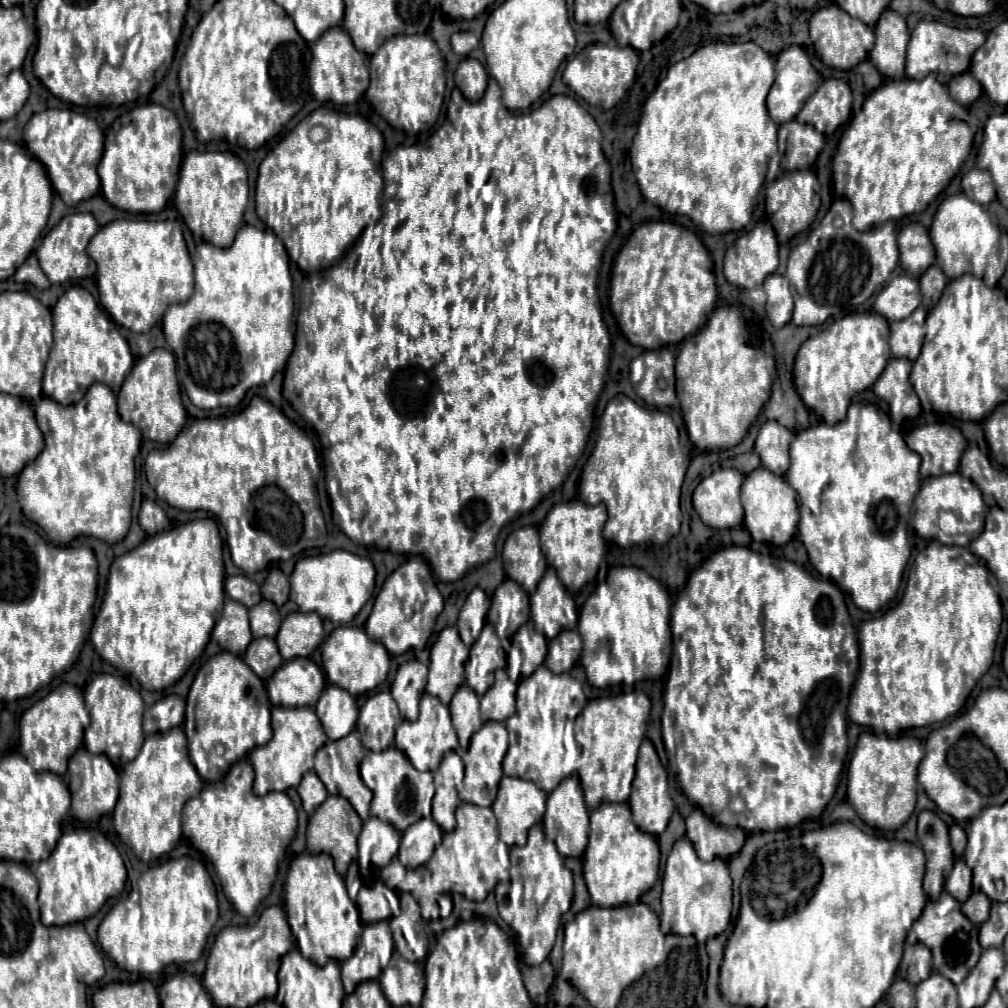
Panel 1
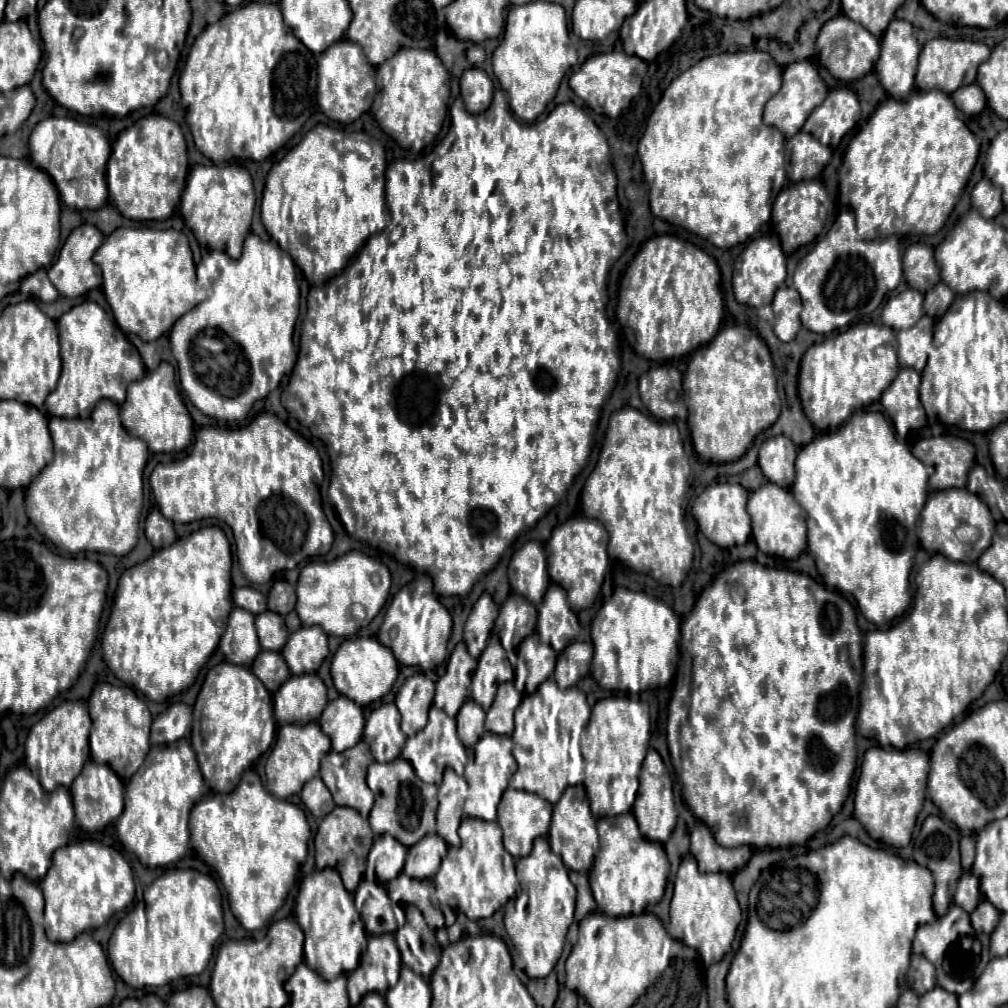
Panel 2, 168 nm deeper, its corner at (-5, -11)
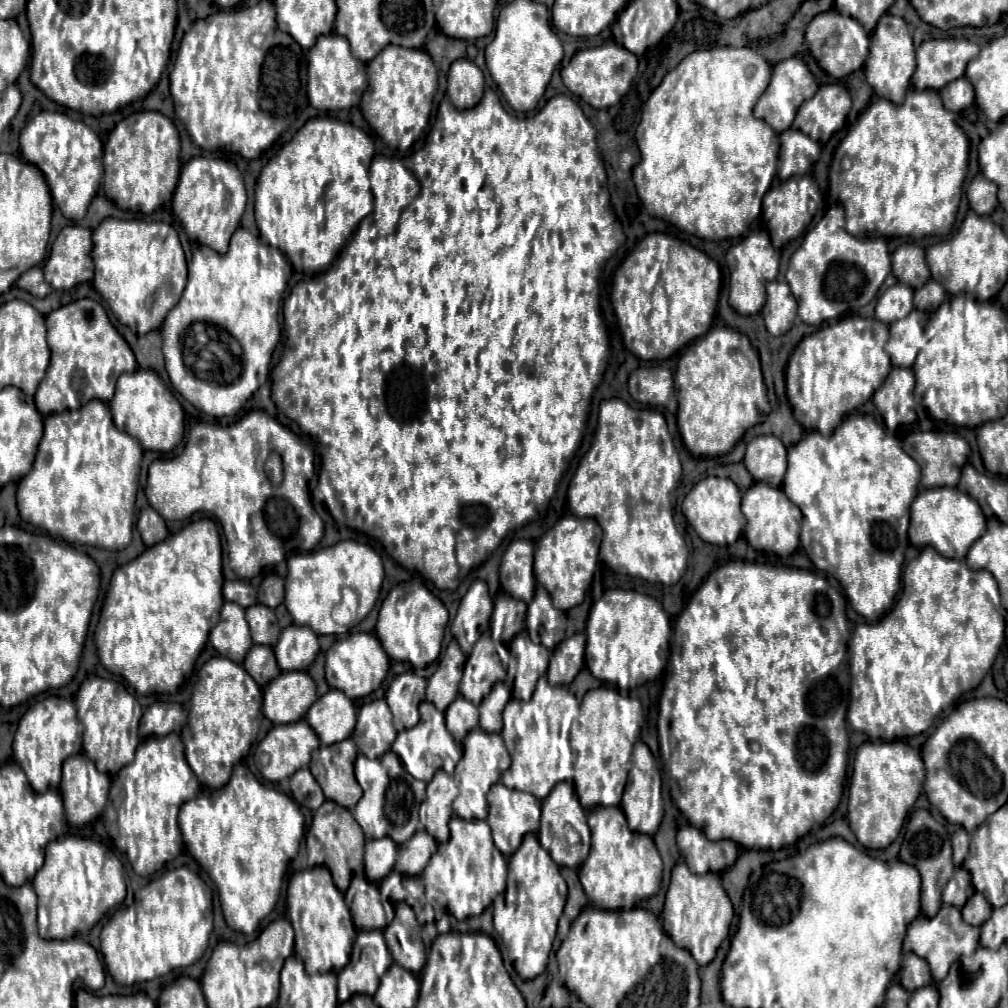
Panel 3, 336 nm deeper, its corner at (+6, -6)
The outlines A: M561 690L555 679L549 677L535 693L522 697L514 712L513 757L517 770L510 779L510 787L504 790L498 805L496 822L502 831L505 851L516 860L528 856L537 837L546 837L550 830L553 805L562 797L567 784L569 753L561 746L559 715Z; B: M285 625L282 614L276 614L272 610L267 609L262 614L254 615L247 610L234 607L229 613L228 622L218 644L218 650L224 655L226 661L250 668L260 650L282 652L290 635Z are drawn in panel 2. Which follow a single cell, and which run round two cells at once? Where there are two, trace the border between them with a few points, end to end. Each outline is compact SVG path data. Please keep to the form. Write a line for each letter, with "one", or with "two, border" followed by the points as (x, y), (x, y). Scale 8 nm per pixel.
A: two, border (510, 787), (533, 791), (552, 805)
B: two, border (255, 615), (253, 623), (256, 636), (262, 648)

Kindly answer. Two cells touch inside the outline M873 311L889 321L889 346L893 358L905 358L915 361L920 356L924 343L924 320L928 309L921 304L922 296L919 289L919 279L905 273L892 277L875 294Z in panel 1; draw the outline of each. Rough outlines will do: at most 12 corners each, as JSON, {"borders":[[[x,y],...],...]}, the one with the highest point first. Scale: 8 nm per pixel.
{"borders":[[[890,278],[873,311],[889,322],[906,319],[922,305],[919,279]],[[928,309],[889,322],[893,358],[915,361],[924,343]]]}

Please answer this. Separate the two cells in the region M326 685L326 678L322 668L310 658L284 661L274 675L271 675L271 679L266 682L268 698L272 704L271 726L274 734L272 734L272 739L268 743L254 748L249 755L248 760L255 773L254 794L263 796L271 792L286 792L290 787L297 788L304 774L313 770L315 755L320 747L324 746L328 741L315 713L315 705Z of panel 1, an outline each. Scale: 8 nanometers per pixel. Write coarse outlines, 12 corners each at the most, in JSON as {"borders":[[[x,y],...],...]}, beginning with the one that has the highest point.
{"borders":[[[310,658],[284,661],[266,682],[272,706],[315,708],[326,685]],[[272,706],[248,758],[259,796],[297,788],[328,741],[315,708]]]}

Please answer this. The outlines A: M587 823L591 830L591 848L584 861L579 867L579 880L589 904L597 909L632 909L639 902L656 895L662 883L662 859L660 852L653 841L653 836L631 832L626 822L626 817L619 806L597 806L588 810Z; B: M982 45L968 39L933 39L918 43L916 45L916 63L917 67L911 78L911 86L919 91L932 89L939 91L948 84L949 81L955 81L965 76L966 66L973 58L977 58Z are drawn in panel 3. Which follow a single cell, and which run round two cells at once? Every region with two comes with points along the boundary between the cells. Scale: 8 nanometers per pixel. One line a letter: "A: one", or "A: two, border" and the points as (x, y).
A: one
B: one

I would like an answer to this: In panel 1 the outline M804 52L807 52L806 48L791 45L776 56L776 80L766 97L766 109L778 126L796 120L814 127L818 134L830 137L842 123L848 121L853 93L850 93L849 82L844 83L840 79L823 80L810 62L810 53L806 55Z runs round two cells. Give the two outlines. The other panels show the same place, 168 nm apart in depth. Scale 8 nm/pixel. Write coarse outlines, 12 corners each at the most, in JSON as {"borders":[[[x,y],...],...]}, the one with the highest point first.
{"borders":[[[791,45],[775,58],[766,97],[778,126],[795,120],[823,77],[806,48]],[[823,80],[795,120],[830,137],[850,117],[849,82]]]}

